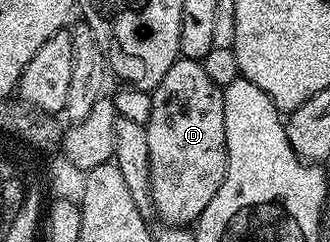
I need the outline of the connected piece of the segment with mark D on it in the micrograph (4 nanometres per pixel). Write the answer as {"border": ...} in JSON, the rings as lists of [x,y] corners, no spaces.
{"border":[[[199,59],[176,60],[166,77],[150,92],[152,108],[144,124],[150,148],[150,181],[155,210],[165,224],[195,224],[226,177],[226,117],[223,90],[206,74]]]}

